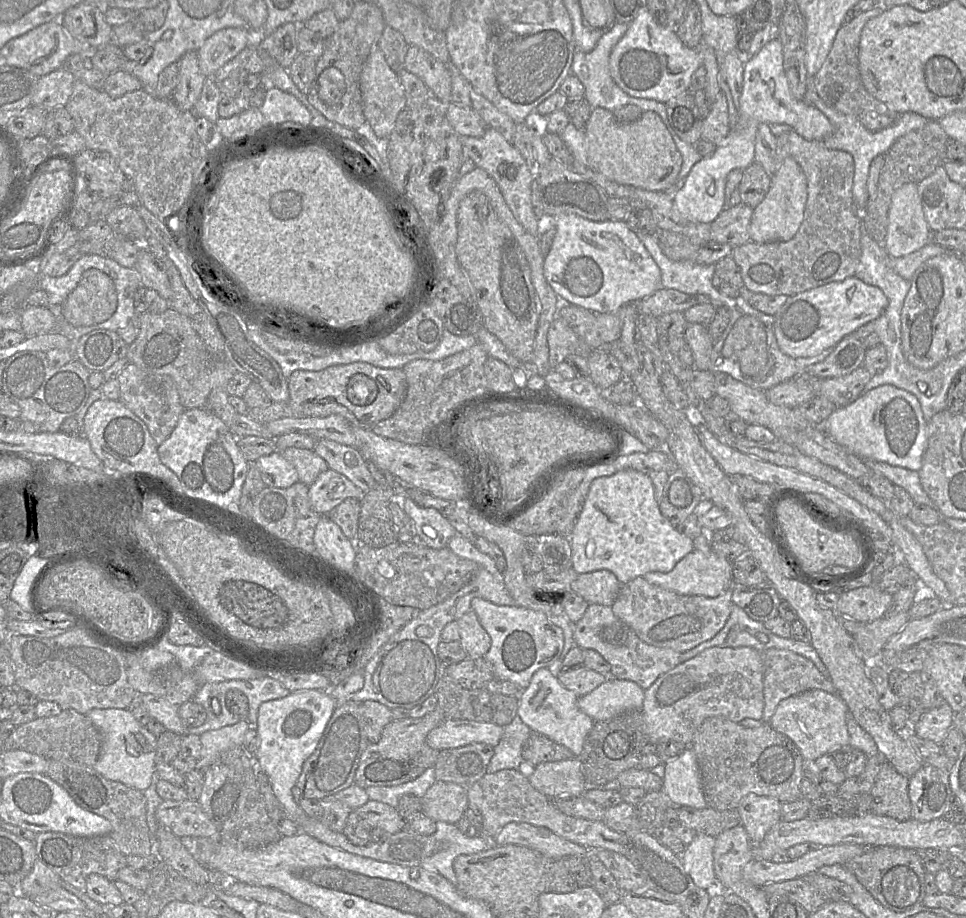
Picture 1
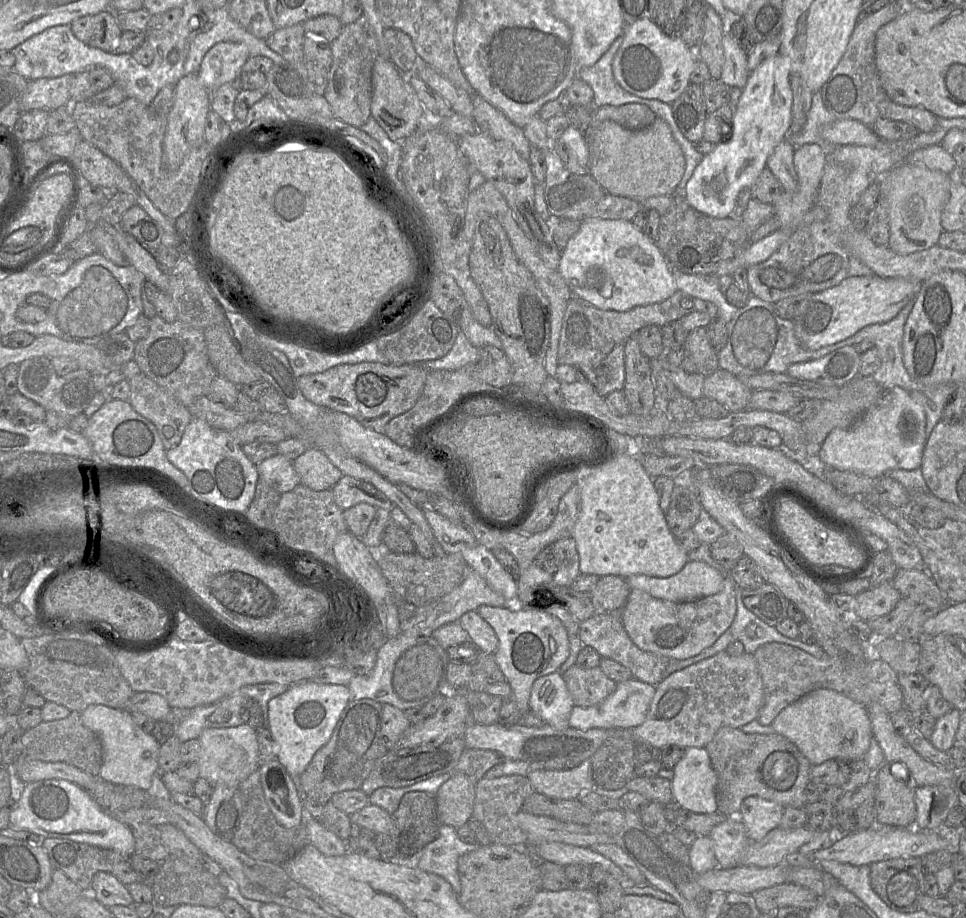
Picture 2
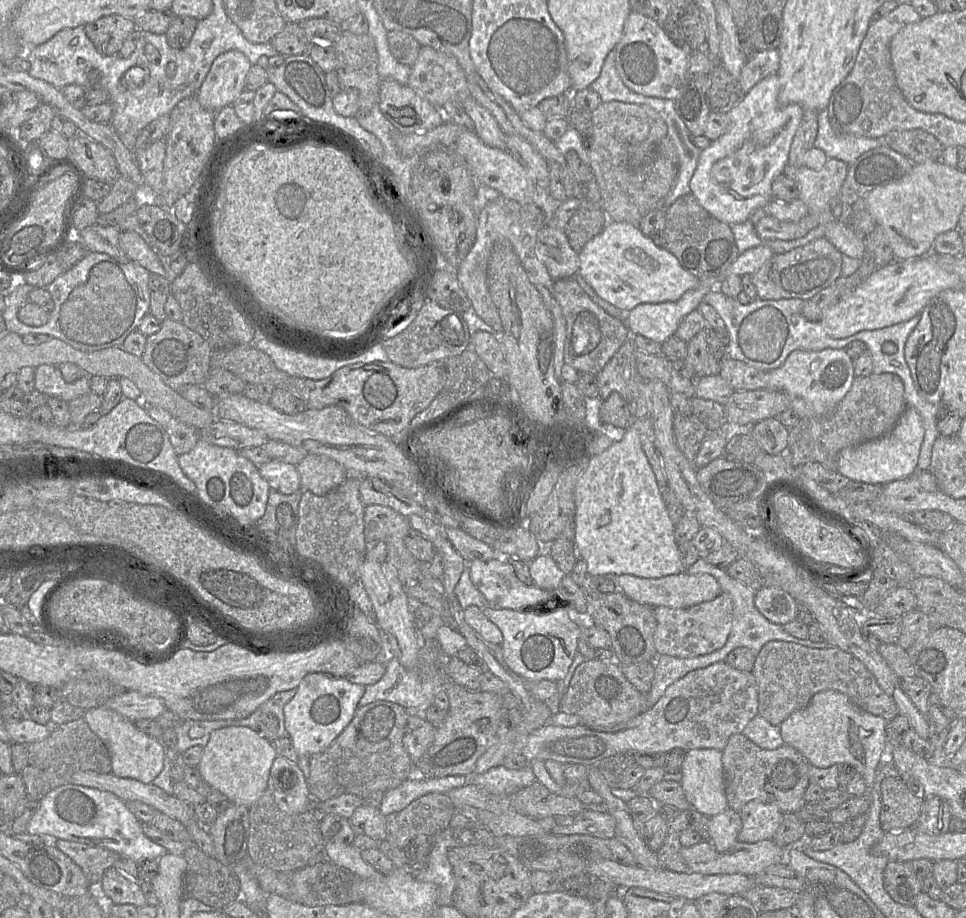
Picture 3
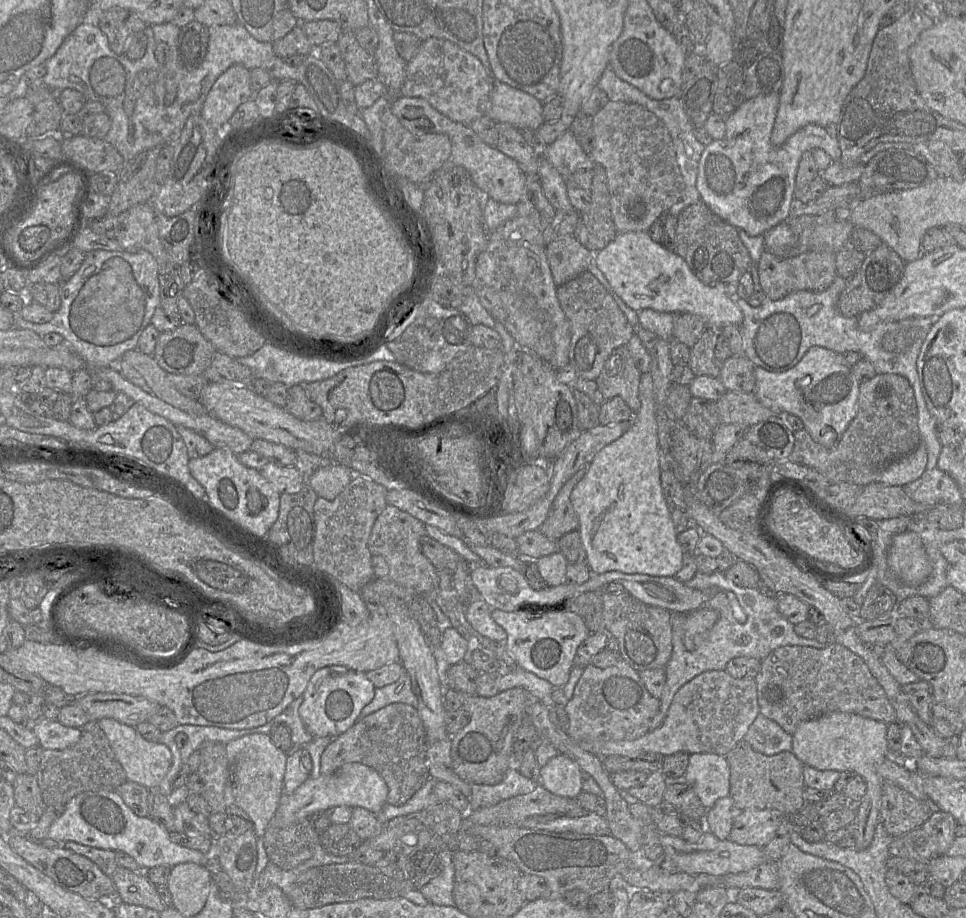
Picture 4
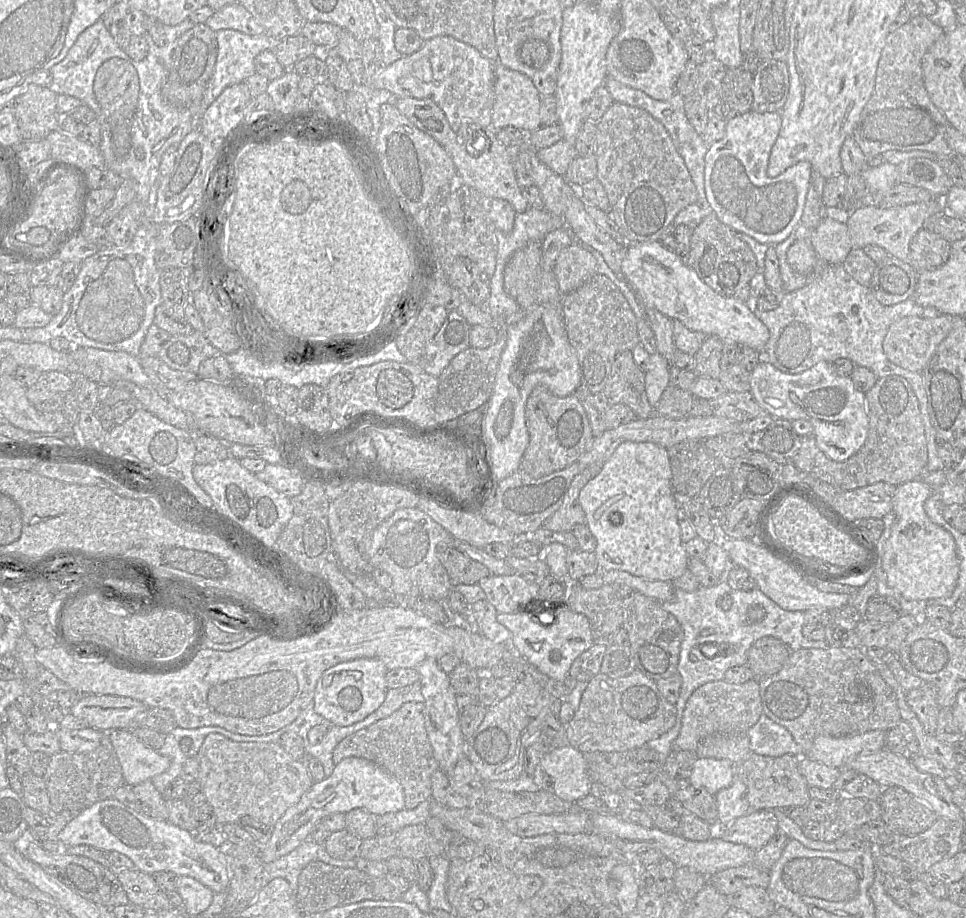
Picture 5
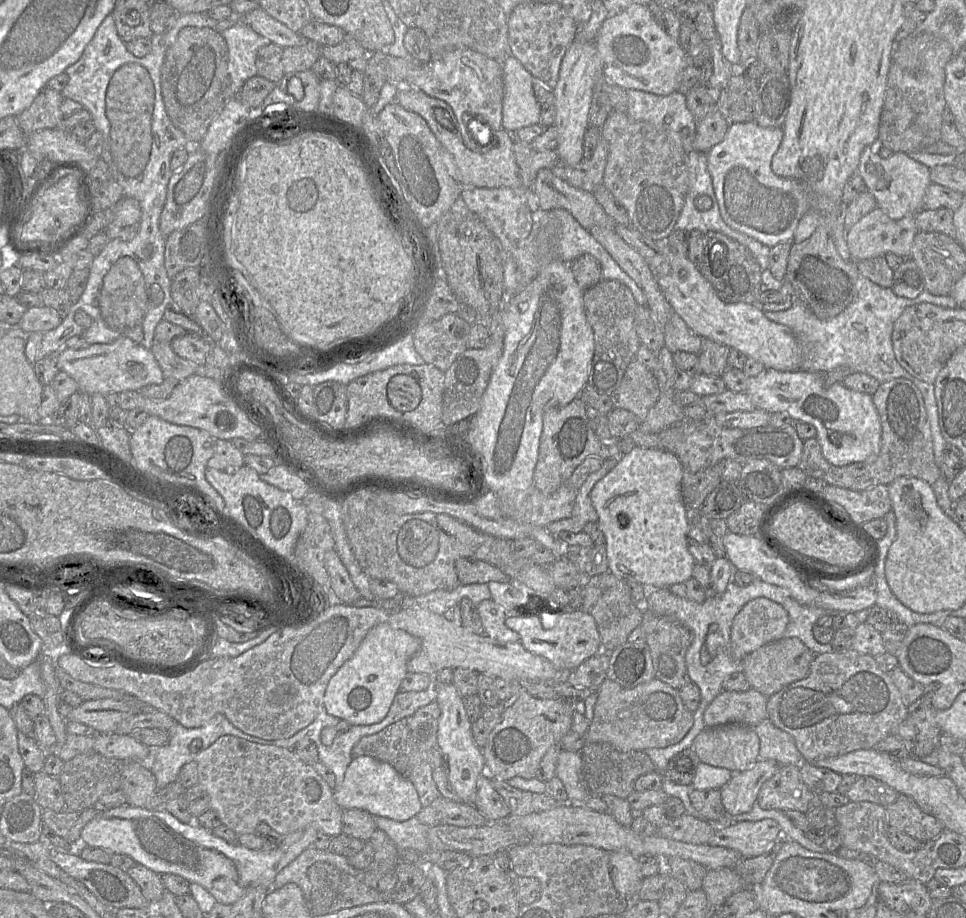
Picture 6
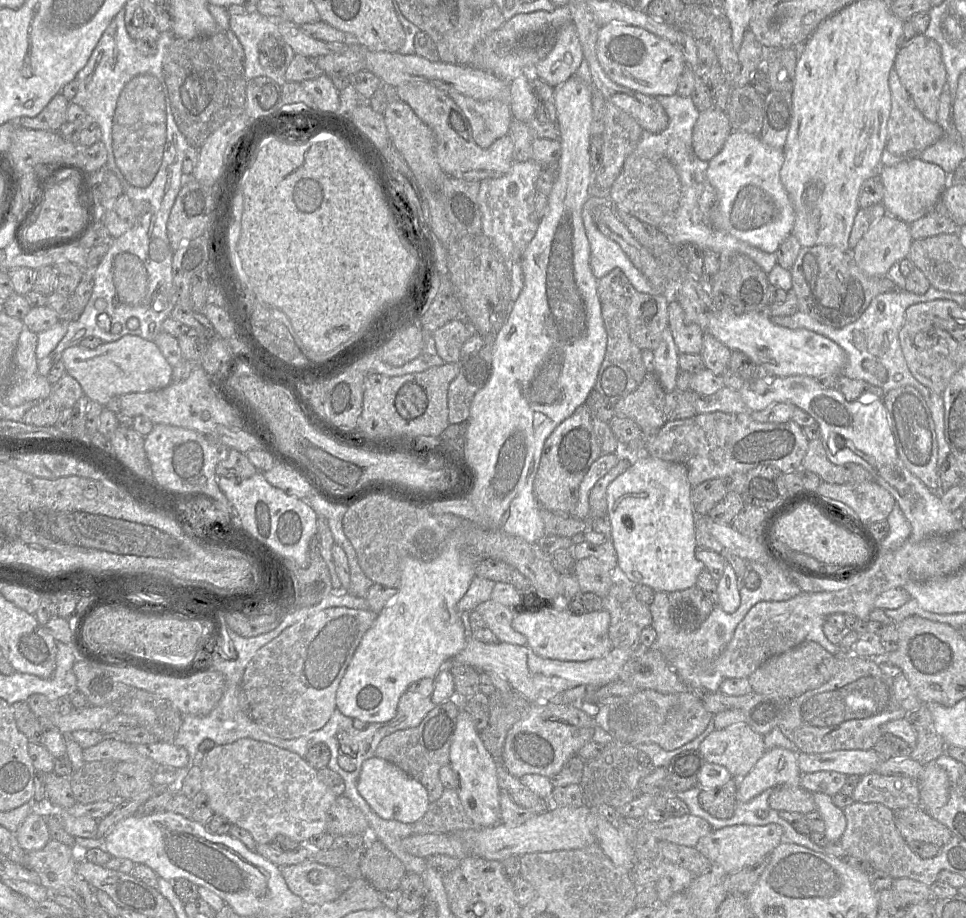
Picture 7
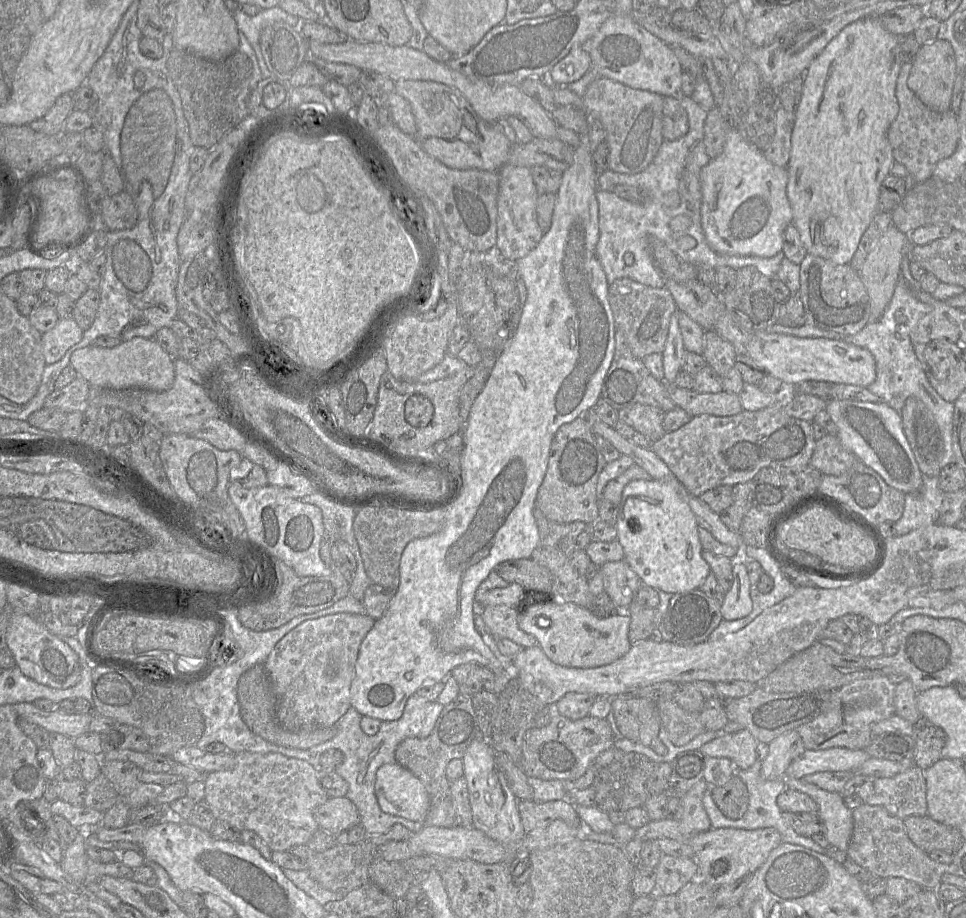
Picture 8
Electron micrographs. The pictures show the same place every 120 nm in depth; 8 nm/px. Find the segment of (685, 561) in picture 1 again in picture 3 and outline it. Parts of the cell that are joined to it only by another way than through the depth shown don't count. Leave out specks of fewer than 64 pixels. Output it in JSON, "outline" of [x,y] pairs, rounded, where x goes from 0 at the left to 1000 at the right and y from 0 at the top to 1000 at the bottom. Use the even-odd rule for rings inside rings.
{"outline":[[[707,622],[703,625],[683,630],[665,630],[650,625],[623,627],[635,630],[640,643],[650,651],[674,661],[713,662],[728,656],[736,655],[747,646],[743,633],[734,625],[715,626],[711,622]]]}

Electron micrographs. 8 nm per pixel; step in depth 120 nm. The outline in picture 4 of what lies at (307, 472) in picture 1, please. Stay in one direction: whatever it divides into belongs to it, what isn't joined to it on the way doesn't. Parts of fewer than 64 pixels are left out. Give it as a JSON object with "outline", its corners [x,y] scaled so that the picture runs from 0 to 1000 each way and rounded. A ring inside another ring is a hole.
{"outline":[[[345,504],[334,507],[320,516],[320,528],[328,541],[345,545],[371,519],[377,517],[355,507]]]}

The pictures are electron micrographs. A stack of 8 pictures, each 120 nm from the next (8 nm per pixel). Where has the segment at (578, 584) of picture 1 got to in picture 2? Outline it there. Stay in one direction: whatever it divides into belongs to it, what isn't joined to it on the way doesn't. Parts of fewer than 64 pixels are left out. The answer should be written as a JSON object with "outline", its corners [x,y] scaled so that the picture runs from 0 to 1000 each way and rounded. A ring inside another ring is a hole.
{"outline":[[[622,627],[617,638],[610,645],[615,660],[615,669],[628,668],[644,662],[652,643],[648,631],[642,627]]]}

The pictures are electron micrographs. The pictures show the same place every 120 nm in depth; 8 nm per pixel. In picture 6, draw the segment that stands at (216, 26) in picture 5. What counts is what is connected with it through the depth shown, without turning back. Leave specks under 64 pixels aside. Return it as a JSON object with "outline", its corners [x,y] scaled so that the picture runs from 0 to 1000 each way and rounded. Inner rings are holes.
{"outline":[[[270,9],[261,11],[252,17],[240,17],[236,21],[226,23],[223,33],[229,36],[246,23],[253,24],[268,38],[292,52],[314,49],[321,45],[314,40],[312,36],[302,34],[295,26],[281,19]]]}

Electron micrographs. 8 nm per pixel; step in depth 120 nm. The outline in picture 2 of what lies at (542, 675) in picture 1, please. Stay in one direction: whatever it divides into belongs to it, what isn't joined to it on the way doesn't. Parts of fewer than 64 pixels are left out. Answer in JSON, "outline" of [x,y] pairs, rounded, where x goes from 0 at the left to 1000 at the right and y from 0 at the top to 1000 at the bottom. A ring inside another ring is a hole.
{"outline":[[[580,731],[557,737],[551,747],[549,775],[564,789],[584,795],[590,792],[589,782],[594,767]]]}

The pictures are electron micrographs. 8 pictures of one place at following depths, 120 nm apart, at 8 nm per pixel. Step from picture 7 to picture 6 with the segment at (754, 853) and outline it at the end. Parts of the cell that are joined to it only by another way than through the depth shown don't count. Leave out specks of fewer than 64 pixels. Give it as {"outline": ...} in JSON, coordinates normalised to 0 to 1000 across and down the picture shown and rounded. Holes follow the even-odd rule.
{"outline":[[[790,892],[742,901],[732,919],[756,924],[768,935],[778,935],[794,928],[807,913],[806,898],[800,892]]]}

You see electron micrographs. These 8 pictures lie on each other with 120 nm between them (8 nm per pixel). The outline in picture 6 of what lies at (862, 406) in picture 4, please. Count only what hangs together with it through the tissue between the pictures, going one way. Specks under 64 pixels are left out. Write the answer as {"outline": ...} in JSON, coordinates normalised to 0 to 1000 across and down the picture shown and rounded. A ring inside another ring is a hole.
{"outline":[[[927,412],[912,417],[903,434],[913,464],[912,486],[908,497],[893,503],[864,508],[853,499],[847,479],[839,477],[831,483],[831,493],[825,509],[835,519],[851,522],[856,528],[884,535],[919,528],[930,520],[946,520],[965,529],[974,514],[967,502],[963,461],[951,424],[938,412]]]}

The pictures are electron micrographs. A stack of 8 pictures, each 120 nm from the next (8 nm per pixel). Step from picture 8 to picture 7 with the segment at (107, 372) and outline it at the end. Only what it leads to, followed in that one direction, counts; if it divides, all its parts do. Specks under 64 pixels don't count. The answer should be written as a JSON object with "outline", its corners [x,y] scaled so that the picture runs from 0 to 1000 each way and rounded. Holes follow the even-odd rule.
{"outline":[[[128,365],[97,380],[83,376],[70,378],[65,382],[63,393],[68,406],[83,418],[87,430],[106,442],[116,432],[165,425],[173,422],[178,415],[178,400],[163,376],[142,365]]]}

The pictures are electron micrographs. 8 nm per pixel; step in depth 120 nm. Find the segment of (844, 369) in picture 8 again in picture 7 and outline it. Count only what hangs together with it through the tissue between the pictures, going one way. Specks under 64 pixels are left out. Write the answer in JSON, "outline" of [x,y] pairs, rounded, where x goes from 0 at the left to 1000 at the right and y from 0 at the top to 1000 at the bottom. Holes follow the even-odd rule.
{"outline":[[[741,340],[735,344],[731,363],[737,365],[757,382],[773,387],[783,399],[799,405],[803,411],[870,410],[877,388],[861,370],[834,358],[816,358],[799,352],[793,341],[775,340],[768,343]]]}

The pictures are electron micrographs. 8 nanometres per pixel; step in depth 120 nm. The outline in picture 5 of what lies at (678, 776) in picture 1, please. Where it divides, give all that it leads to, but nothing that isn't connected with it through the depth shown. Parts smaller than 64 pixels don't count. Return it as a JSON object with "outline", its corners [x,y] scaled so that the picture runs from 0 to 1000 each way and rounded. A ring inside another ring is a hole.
{"outline":[[[722,826],[712,849],[713,855],[730,858],[740,866],[755,857],[761,850],[761,832],[755,828],[739,826]]]}

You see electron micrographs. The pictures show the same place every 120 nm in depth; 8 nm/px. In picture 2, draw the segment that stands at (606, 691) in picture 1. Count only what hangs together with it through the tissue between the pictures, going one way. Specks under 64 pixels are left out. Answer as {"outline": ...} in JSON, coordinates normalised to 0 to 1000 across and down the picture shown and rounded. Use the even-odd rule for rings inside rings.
{"outline":[[[653,739],[639,744],[638,751],[621,767],[612,770],[593,769],[589,790],[596,794],[654,794],[669,783],[679,747]]]}

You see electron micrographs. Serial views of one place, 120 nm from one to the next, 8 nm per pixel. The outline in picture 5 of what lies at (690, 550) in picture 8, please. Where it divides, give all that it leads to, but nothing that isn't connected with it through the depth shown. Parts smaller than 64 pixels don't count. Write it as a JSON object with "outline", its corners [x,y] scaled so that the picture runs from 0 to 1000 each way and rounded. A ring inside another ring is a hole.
{"outline":[[[674,481],[643,483],[620,516],[601,533],[598,545],[618,589],[615,602],[621,622],[643,621],[672,632],[696,634],[712,620],[689,488]]]}

